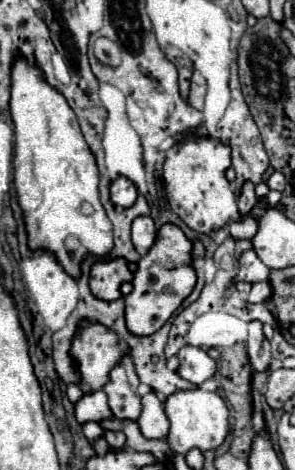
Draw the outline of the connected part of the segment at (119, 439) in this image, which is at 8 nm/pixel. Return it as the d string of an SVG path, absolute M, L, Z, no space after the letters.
M105 430L105 432L103 432L103 438L107 440L107 444L109 444L111 448L117 448L117 450L119 450L119 448L125 446L125 434L119 432L119 430L117 430L117 432Z

